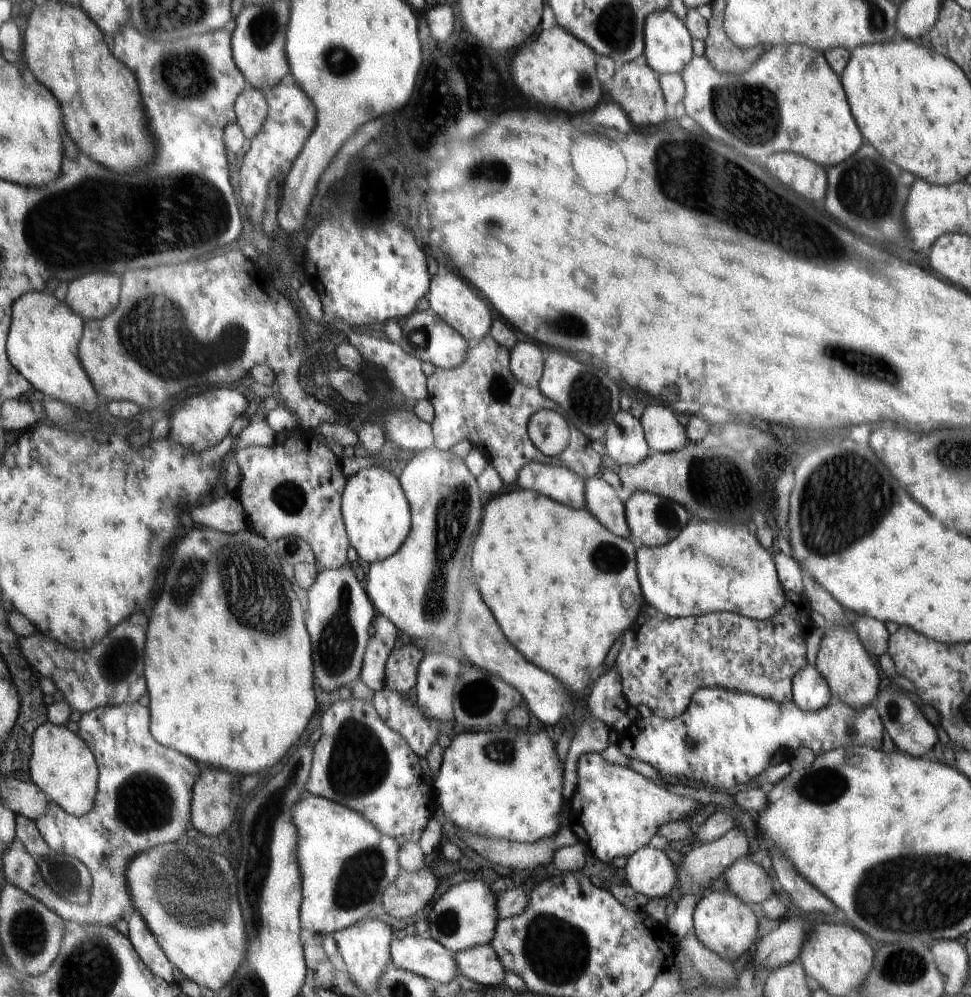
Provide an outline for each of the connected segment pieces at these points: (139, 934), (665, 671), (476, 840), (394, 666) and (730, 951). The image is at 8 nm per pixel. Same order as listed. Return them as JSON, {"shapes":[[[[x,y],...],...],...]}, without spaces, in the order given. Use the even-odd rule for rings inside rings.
{"shapes":[[[[133,910],[128,917],[128,922],[129,938],[133,941],[134,946],[138,948],[140,956],[154,970],[154,974],[168,981],[176,981],[176,972],[174,972],[170,956],[160,946],[158,936],[154,936],[154,932],[148,928],[148,924],[142,918],[140,910]]],[[[793,595],[790,596],[787,600],[787,604],[783,606],[780,612],[776,613],[774,617],[763,621],[746,618],[741,614],[726,611],[688,618],[670,618],[658,612],[655,606],[648,605],[648,610],[643,610],[640,612],[639,616],[636,617],[636,626],[632,626],[628,634],[622,634],[622,646],[618,652],[618,656],[616,656],[614,666],[621,676],[620,685],[623,696],[626,698],[629,706],[647,706],[652,711],[652,715],[668,720],[678,718],[682,716],[682,714],[687,713],[688,706],[692,704],[692,698],[695,696],[696,692],[704,688],[720,688],[730,691],[740,691],[741,693],[751,693],[755,696],[762,696],[774,700],[774,702],[792,702],[792,678],[795,678],[796,674],[806,666],[806,632],[802,632],[802,626],[800,626],[798,620],[796,620],[796,618],[798,618],[798,609],[796,597]]],[[[452,824],[453,828],[455,828],[455,834],[458,835],[459,838],[464,840],[466,845],[470,847],[473,851],[478,852],[478,855],[488,858],[490,863],[495,868],[504,868],[504,871],[512,871],[512,870],[534,870],[534,868],[542,868],[542,866],[548,866],[551,862],[553,862],[553,857],[555,856],[554,850],[554,839],[555,838],[544,838],[544,840],[540,840],[540,842],[534,842],[534,844],[528,843],[520,843],[510,840],[497,840],[496,838],[484,838],[484,836],[478,836],[478,834],[468,834],[468,832],[464,832],[464,830],[460,830],[460,828],[456,828],[454,824]]],[[[406,644],[400,650],[392,650],[386,662],[385,686],[396,690],[400,696],[413,697],[416,689],[416,672],[418,664],[423,662],[422,655],[430,650],[418,650],[412,644]]],[[[731,891],[707,892],[696,901],[693,911],[693,933],[698,940],[712,952],[716,952],[723,959],[735,963],[758,938],[758,919],[748,904],[743,903]]]]}

